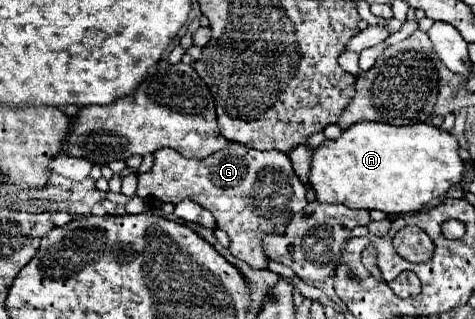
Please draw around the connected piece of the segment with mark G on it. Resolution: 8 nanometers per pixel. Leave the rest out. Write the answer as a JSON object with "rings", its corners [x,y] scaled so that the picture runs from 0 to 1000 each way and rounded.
{"rings":[[[482,448],[474,467],[448,480],[432,498],[419,498],[419,505],[394,498],[394,492],[377,486],[373,473],[352,467],[352,461],[326,473],[322,492],[326,492],[322,524],[309,542],[288,549],[293,555],[288,611],[297,624],[322,618],[322,624],[335,624],[343,636],[364,636],[364,643],[373,643],[385,624],[402,624],[415,643],[432,649],[436,661],[448,668],[457,718],[465,718],[482,737],[486,799],[516,818],[533,843],[566,843],[562,837],[566,806],[549,768],[554,749],[562,737],[596,737],[604,693],[646,643],[646,586],[621,549],[613,505],[608,505],[608,486],[592,480],[592,473],[537,473],[537,467],[516,461],[516,455]]]}

